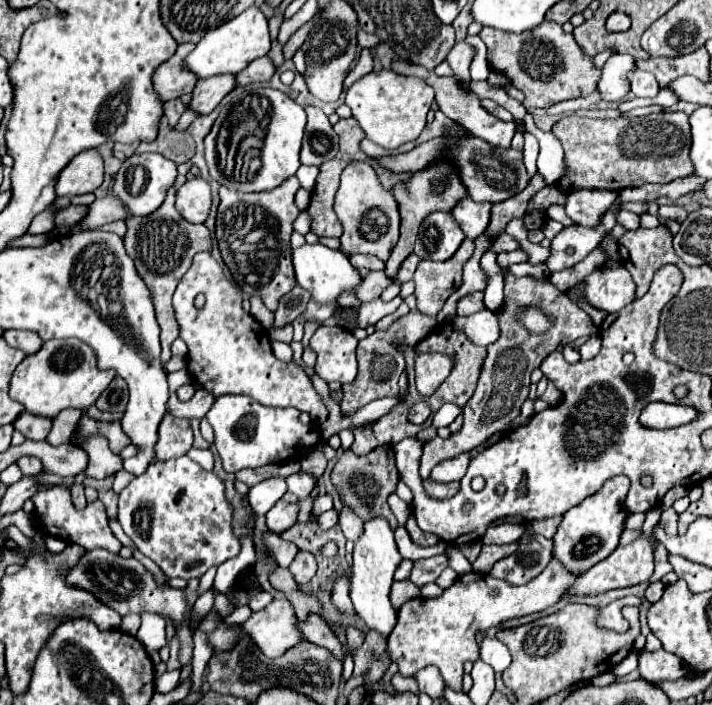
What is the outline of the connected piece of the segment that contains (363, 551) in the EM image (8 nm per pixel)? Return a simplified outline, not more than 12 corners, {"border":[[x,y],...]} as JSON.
{"border":[[386,518],[354,544],[350,598],[368,624],[396,626],[390,586],[402,556]]}

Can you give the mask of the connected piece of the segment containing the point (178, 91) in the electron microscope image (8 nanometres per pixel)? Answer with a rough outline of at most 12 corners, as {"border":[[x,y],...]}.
{"border":[[180,44],[154,72],[164,102],[190,94],[198,76],[186,70],[196,44]]}

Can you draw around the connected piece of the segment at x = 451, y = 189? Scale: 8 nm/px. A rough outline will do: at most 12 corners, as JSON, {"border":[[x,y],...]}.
{"border":[[448,162],[416,172],[392,192],[400,202],[400,240],[384,272],[396,282],[418,226],[450,212],[466,188]]}

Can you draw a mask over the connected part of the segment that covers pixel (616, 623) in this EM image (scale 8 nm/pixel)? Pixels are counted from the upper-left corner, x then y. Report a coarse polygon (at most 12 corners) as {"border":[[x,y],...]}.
{"border":[[626,596],[610,602],[598,614],[596,626],[626,632],[626,604],[640,606],[640,598]]}

